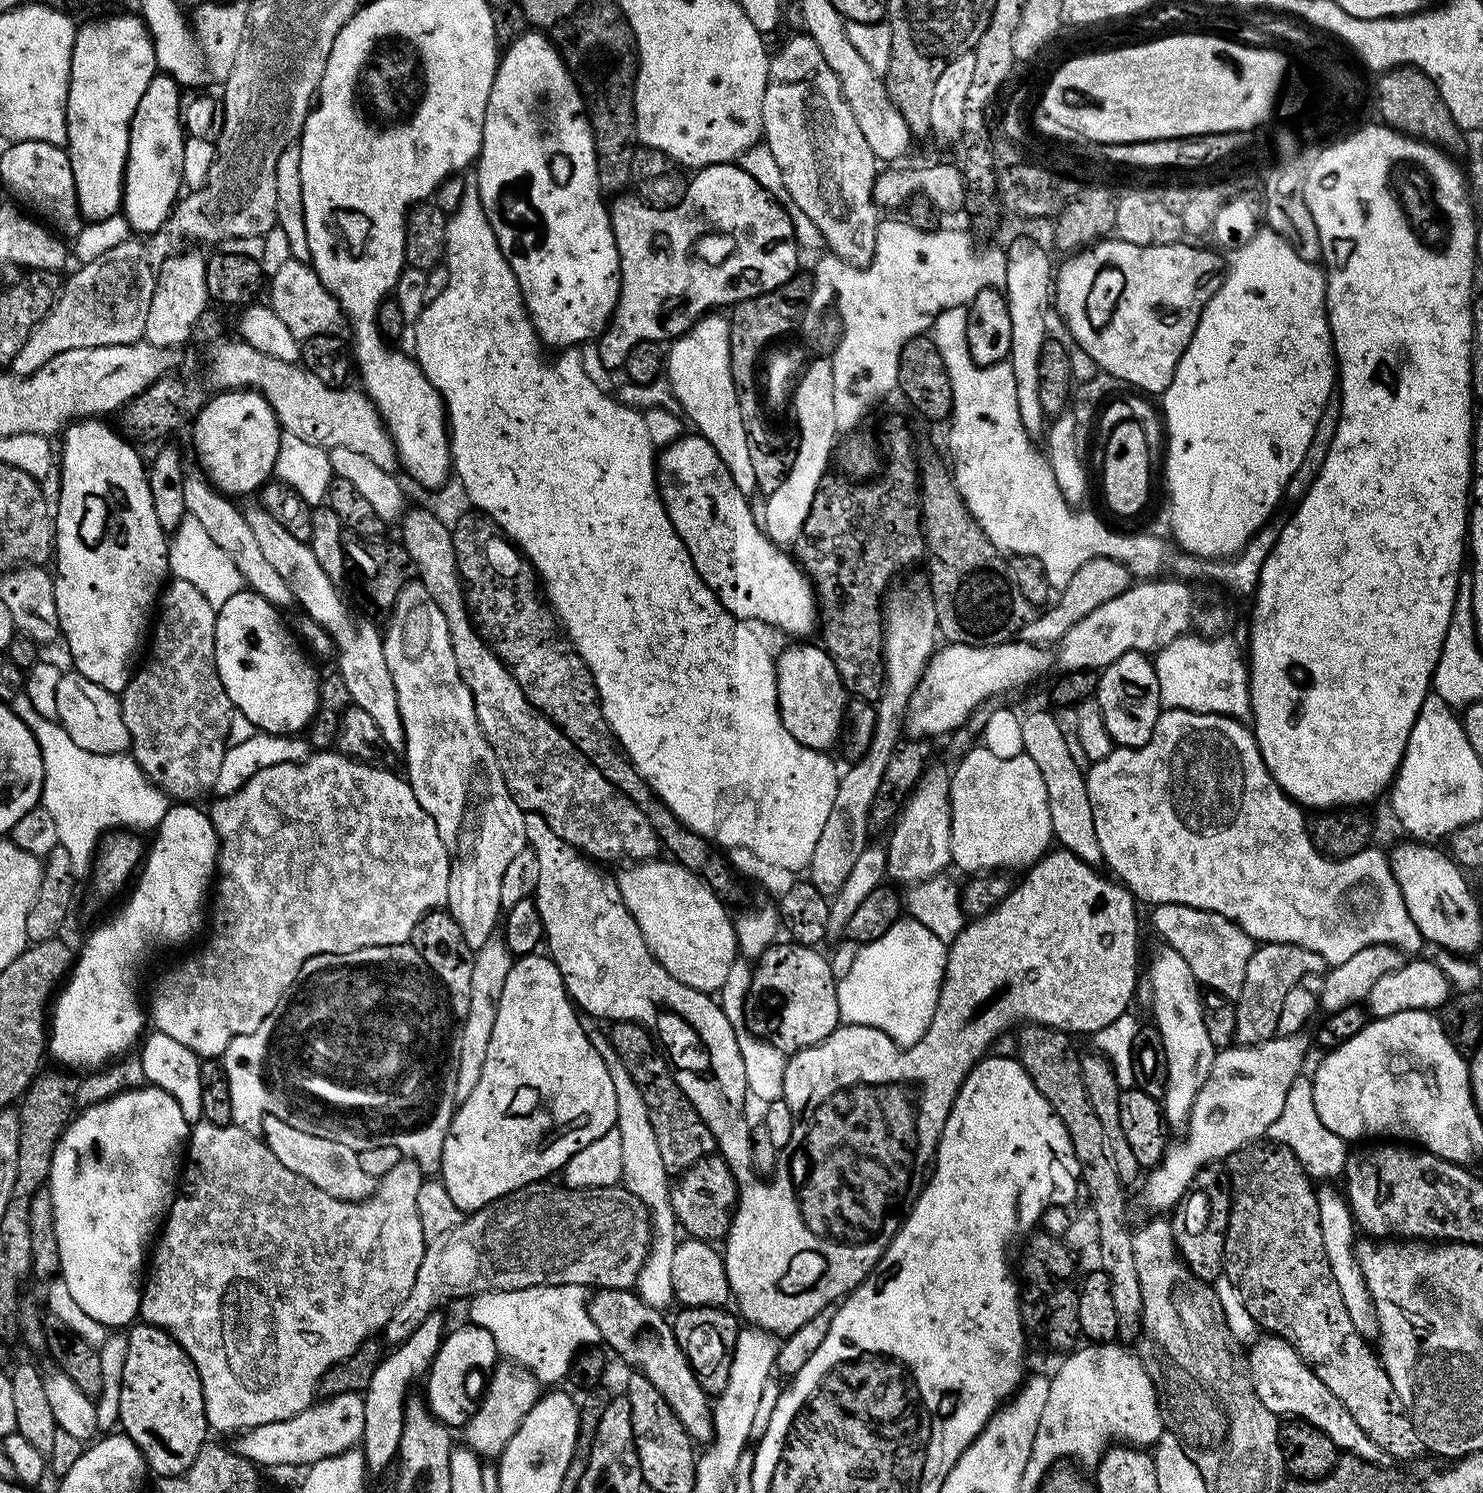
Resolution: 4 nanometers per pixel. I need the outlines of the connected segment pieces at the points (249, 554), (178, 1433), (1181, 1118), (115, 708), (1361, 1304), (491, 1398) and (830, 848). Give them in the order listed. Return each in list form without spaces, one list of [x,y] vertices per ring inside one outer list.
[[[185,475],[185,513],[198,518],[200,525],[210,534],[210,538],[214,538],[215,544],[222,546],[232,567],[240,571],[240,575],[244,577],[245,585],[251,591],[269,600],[271,604],[276,605],[277,609],[284,610],[287,604],[293,603],[290,586],[286,586],[286,581],[278,574],[278,570],[274,570],[274,566],[270,566],[269,560],[262,554],[262,549],[258,546],[253,531],[250,530],[250,524],[246,522],[244,512],[241,509],[236,509],[231,503],[235,504],[225,493],[213,488],[203,475]]]
[[[136,1322],[127,1329],[126,1335],[128,1349],[126,1366],[122,1366],[119,1427],[123,1435],[129,1436],[135,1442],[144,1456],[145,1465],[151,1471],[153,1468],[157,1477],[181,1476],[192,1465],[194,1458],[198,1458],[210,1435],[200,1375],[192,1359],[169,1332],[163,1332],[153,1324]]]
[[[1160,946],[1160,949],[1152,956],[1152,961],[1147,961],[1146,976],[1148,972],[1148,984],[1152,987],[1152,1016],[1154,1027],[1162,1034],[1162,1046],[1166,1046],[1166,1070],[1168,1081],[1164,1087],[1164,1099],[1162,1101],[1164,1119],[1169,1125],[1187,1125],[1188,1115],[1194,1106],[1194,1098],[1198,1098],[1198,1090],[1206,1082],[1210,1074],[1210,1066],[1214,1062],[1218,1049],[1210,1042],[1206,1035],[1206,1022],[1202,1022],[1202,1006],[1200,997],[1202,995],[1201,985],[1197,984],[1190,966],[1178,954],[1178,950],[1167,946]]]
[[[74,670],[63,673],[58,682],[58,721],[66,733],[82,750],[98,755],[123,753],[129,747],[126,722],[122,722],[122,710],[117,693],[94,686],[90,678],[82,678]]]
[[[1317,1187],[1316,1198],[1318,1218],[1322,1226],[1322,1246],[1326,1250],[1326,1258],[1334,1274],[1334,1282],[1338,1282],[1338,1290],[1342,1290],[1342,1302],[1346,1302],[1346,1310],[1350,1314],[1350,1319],[1361,1334],[1365,1338],[1375,1337],[1378,1332],[1376,1307],[1372,1305],[1372,1295],[1364,1281],[1360,1261],[1356,1259],[1356,1248],[1354,1243],[1352,1244],[1352,1239],[1358,1236],[1358,1229],[1352,1219],[1352,1209],[1349,1208],[1343,1191],[1337,1187],[1336,1189]]]
[[[507,1358],[492,1368],[490,1380],[476,1410],[462,1427],[463,1445],[486,1460],[497,1459],[521,1428],[522,1420],[533,1409],[540,1397],[540,1382],[528,1368]]]
[[[927,575],[912,576],[905,584],[898,584],[887,593],[882,605],[884,689],[879,700],[875,701],[874,738],[870,742],[870,750],[866,750],[860,760],[849,763],[848,769],[843,769],[838,790],[834,794],[834,806],[830,806],[830,818],[826,818],[826,826],[822,826],[822,834],[818,837],[818,846],[814,846],[810,883],[825,894],[835,894],[839,890],[842,882],[850,878],[850,870],[858,854],[869,847],[872,807],[878,786],[882,786],[882,773],[886,770],[886,762],[890,762],[890,754],[894,754],[897,744],[901,743],[902,725],[906,720],[910,698],[924,676],[926,666],[932,661],[933,652],[938,648],[936,611]]]

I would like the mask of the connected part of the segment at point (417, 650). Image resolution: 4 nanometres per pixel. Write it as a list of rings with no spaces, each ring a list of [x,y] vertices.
[[[419,582],[405,584],[398,594],[396,605],[390,610],[388,629],[383,629],[386,666],[394,678],[394,690],[398,694],[398,714],[404,727],[402,759],[408,767],[406,779],[414,790],[414,798],[434,818],[438,834],[450,858],[450,886],[446,911],[458,922],[466,946],[481,948],[497,931],[502,920],[502,874],[506,866],[525,848],[523,808],[514,802],[502,778],[500,764],[496,760],[490,742],[484,737],[474,710],[474,702],[462,674],[458,674],[458,662],[454,662],[454,646],[450,646],[450,630],[442,610],[438,610],[434,598],[426,594],[426,586]]]

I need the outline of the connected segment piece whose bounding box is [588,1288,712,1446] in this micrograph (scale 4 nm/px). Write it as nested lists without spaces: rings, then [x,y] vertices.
[[[611,1288],[597,1291],[594,1295],[589,1299],[588,1312],[594,1326],[598,1326],[601,1341],[609,1349],[612,1347],[630,1367],[637,1368],[644,1375],[641,1377],[663,1394],[674,1414],[678,1414],[678,1422],[682,1422],[697,1445],[707,1445],[712,1438],[710,1396],[698,1378],[694,1378],[694,1370],[678,1346],[669,1317],[664,1317],[659,1309],[650,1307],[631,1289]]]

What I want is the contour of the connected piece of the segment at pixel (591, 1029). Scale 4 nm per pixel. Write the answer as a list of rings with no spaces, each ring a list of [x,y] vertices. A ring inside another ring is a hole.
[[[584,1014],[580,1016],[582,1030],[590,1038],[594,1050],[606,1062],[606,1070],[610,1070],[610,1082],[614,1082],[614,1098],[616,1099],[616,1129],[622,1134],[622,1184],[630,1194],[640,1199],[640,1203],[650,1213],[653,1225],[673,1223],[672,1201],[670,1199],[670,1173],[662,1166],[662,1150],[658,1150],[658,1138],[654,1138],[654,1126],[650,1126],[650,1110],[642,1098],[642,1090],[638,1090],[638,1082],[630,1074],[630,1070],[618,1058],[611,1039],[599,1032],[597,1021]]]

